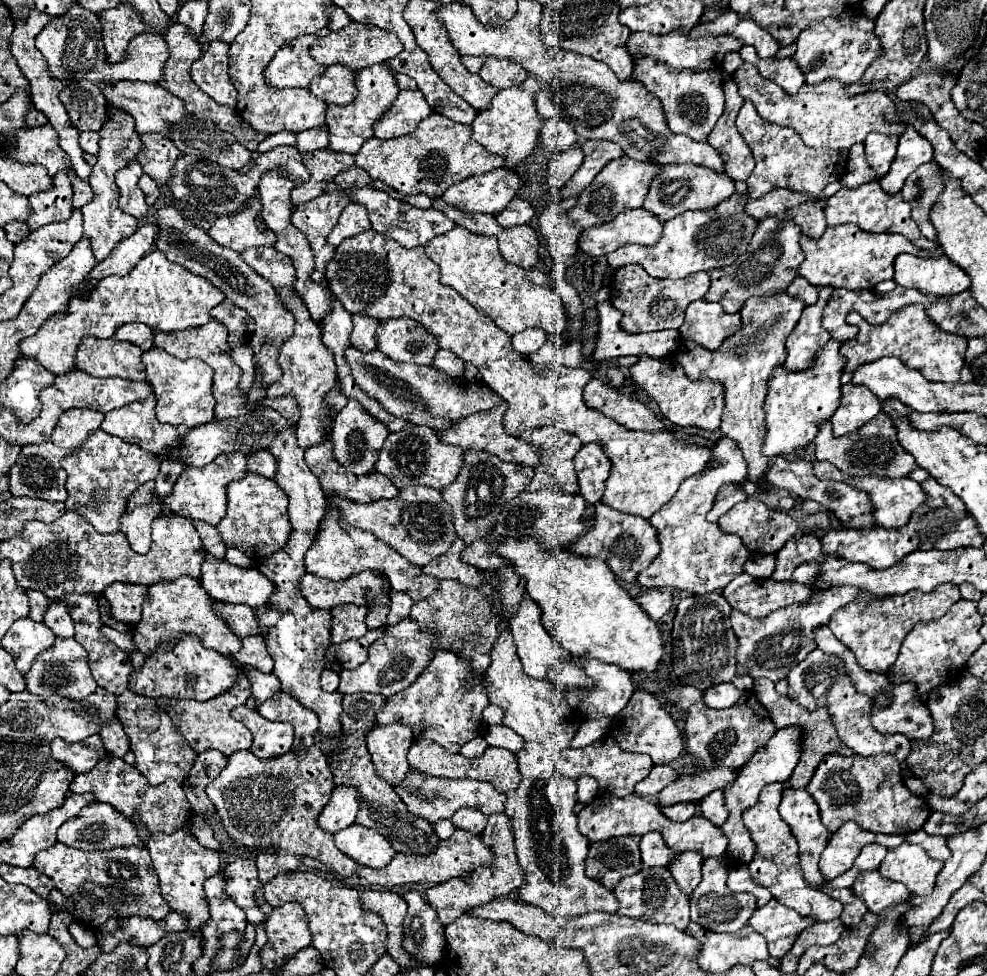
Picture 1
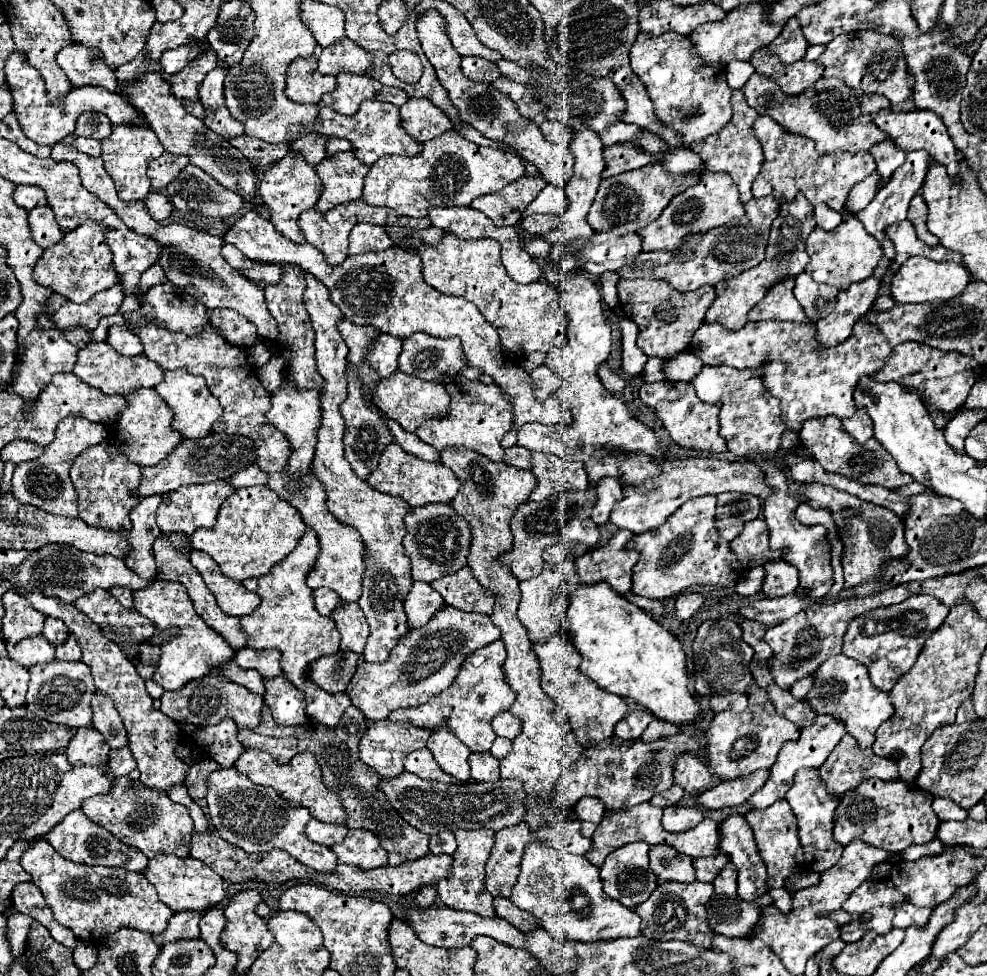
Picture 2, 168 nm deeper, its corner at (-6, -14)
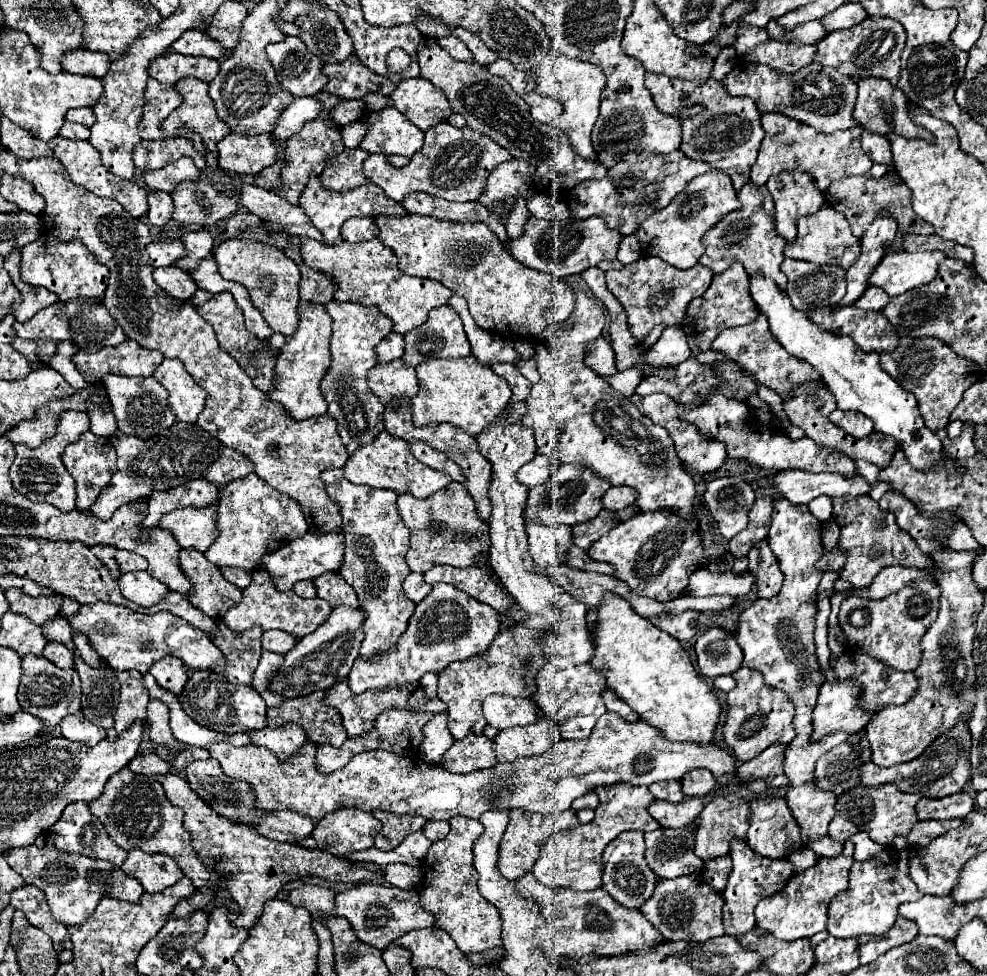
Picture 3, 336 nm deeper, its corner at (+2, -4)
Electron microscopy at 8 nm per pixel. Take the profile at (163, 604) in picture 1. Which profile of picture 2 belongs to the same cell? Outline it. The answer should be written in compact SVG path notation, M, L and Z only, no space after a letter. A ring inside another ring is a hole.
M154 580L150 586L136 590L132 594L134 598L134 610L138 610L142 616L150 618L156 624L156 634L160 634L166 628L180 628L180 638L172 638L172 642L164 644L160 666L156 668L154 682L162 686L164 690L180 690L186 686L186 682L196 680L212 672L214 662L228 662L234 658L234 650L216 634L194 610L192 600L184 586L178 582L164 582L164 580Z

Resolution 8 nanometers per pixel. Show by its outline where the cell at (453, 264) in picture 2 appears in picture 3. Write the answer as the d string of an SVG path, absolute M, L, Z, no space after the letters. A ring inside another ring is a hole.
M408 214L404 218L388 218L380 216L374 218L374 222L380 228L378 238L384 242L384 246L392 248L398 256L398 268L408 276L420 276L442 282L446 288L450 288L454 294L462 296L468 302L470 314L474 322L496 334L504 336L506 340L524 340L524 338L536 338L544 328L552 322L564 322L572 310L574 310L574 296L568 284L554 278L552 274L536 272L518 260L512 258L512 254L504 248L504 244L480 222L476 224L456 224L456 222L440 222L432 216L420 216L420 214Z

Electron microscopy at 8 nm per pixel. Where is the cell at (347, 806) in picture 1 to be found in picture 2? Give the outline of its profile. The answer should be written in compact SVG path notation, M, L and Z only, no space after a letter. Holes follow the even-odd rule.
M310 820L306 824L306 836L314 842L314 844L322 844L322 846L332 846L336 842L344 840L346 834L346 826L336 826L336 824L324 824L324 822L316 822Z

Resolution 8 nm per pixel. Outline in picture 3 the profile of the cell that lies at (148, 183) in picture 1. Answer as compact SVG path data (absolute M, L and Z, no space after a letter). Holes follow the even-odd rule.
M150 190L148 192L148 220L154 226L164 226L170 218L172 218L172 196L166 192L158 192L158 190Z

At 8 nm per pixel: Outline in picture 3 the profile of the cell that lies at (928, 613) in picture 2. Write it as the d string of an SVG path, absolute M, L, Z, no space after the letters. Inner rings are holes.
M918 580L882 600L850 596L842 602L838 620L852 652L864 652L900 672L912 672L920 662L920 636L936 620L940 608L940 586L934 580Z

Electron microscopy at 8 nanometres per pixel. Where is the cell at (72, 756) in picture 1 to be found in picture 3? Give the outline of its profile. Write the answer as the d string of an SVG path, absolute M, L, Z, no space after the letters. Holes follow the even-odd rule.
M82 712L66 716L60 722L60 728L62 728L62 736L64 738L74 740L74 742L82 742L82 744L88 744L88 746L96 746L106 736L106 732L102 728L94 726L92 722L88 722L82 716Z

